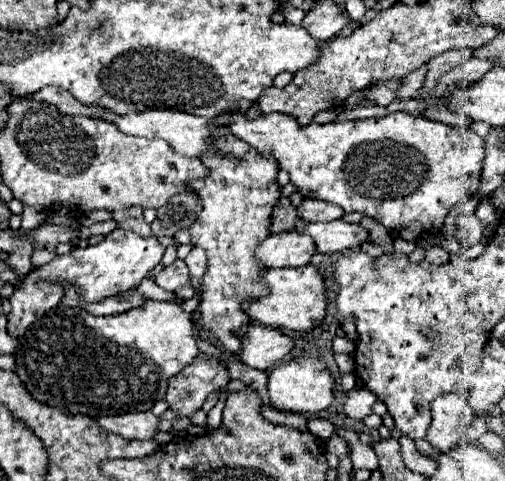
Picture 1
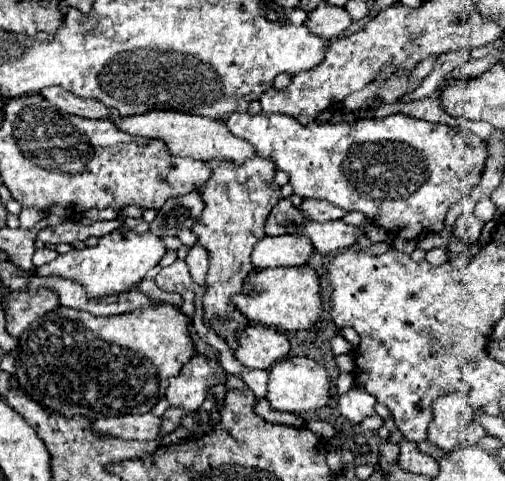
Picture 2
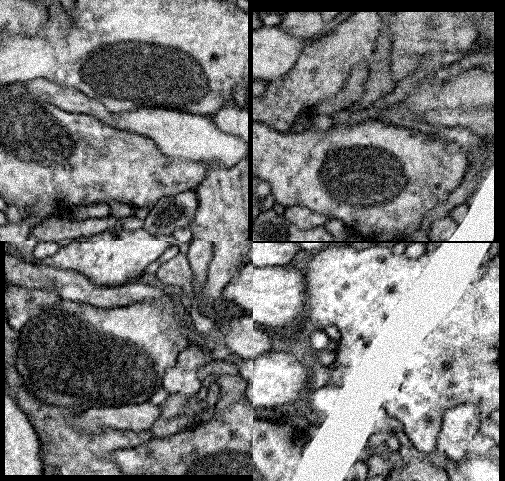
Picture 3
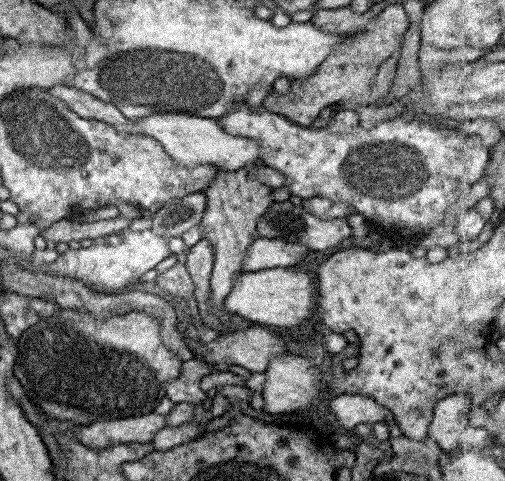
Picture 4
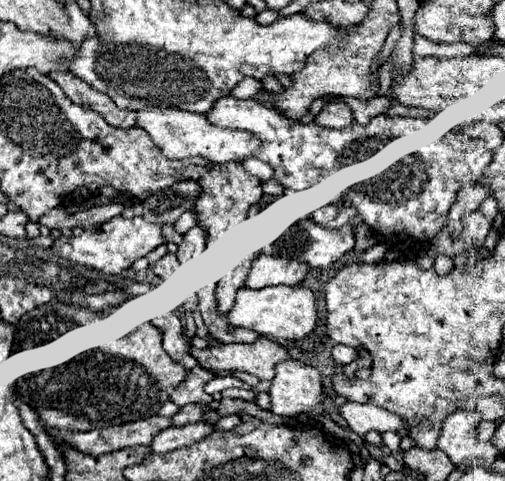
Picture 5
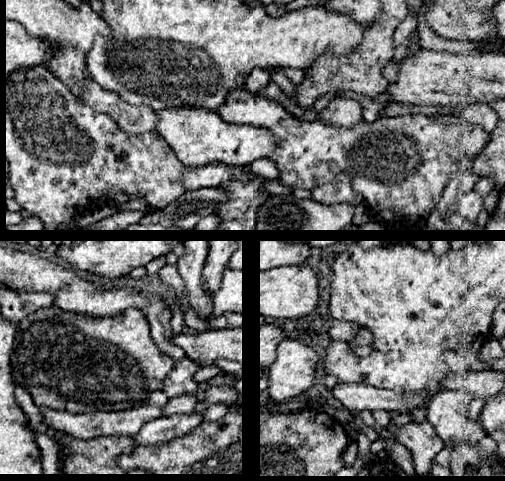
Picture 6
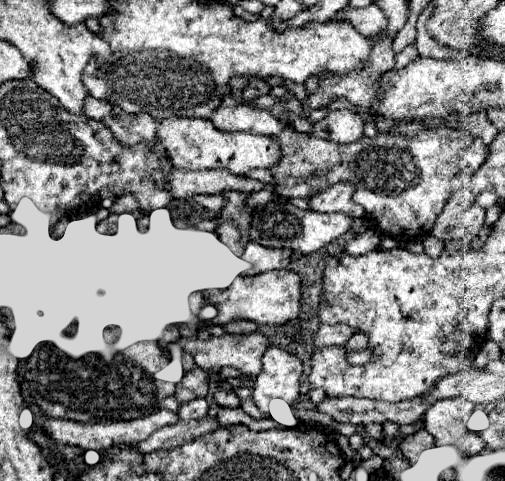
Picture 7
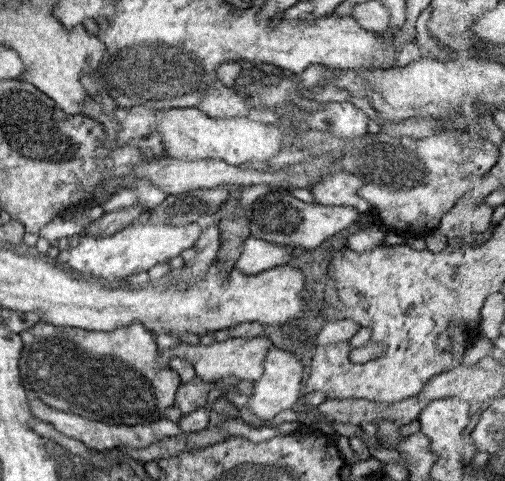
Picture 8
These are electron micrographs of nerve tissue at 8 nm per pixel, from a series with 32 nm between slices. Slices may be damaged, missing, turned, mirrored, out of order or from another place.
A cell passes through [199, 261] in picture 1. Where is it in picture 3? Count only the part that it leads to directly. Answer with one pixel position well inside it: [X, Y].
[200, 255]

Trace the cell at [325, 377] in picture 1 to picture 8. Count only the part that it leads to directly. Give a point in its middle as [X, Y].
[279, 388]

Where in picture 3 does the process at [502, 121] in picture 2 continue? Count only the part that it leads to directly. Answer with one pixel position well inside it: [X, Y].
[486, 104]

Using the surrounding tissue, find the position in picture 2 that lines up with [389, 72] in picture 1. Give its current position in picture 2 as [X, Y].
[389, 72]

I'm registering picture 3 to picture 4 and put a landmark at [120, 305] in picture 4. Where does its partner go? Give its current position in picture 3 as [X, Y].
[122, 297]

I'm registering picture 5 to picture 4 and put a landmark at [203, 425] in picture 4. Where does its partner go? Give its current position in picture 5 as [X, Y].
[208, 426]

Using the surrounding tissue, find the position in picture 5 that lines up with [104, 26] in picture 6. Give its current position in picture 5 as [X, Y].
[94, 29]

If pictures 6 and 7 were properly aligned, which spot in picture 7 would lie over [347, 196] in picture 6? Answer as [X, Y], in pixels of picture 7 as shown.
[344, 207]

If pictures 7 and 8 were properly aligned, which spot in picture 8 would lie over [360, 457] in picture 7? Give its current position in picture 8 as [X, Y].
[359, 458]

